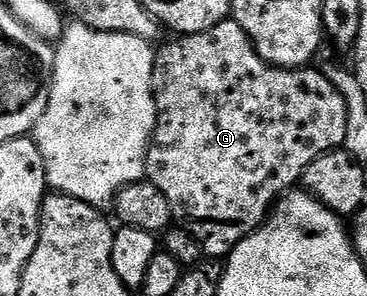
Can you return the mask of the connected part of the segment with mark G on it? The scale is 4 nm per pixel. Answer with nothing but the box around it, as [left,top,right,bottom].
[145,20,347,260]

